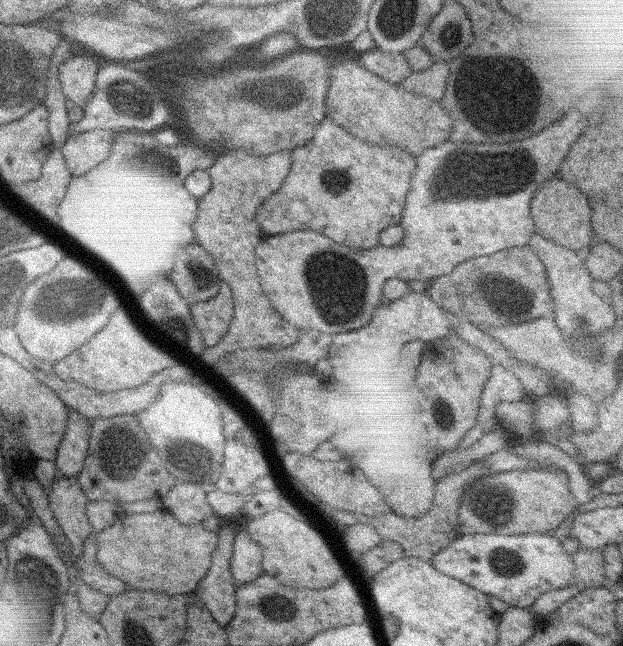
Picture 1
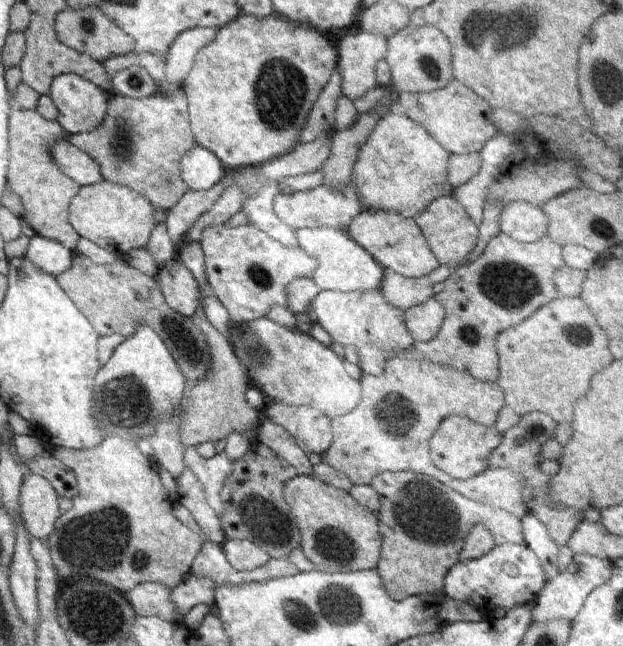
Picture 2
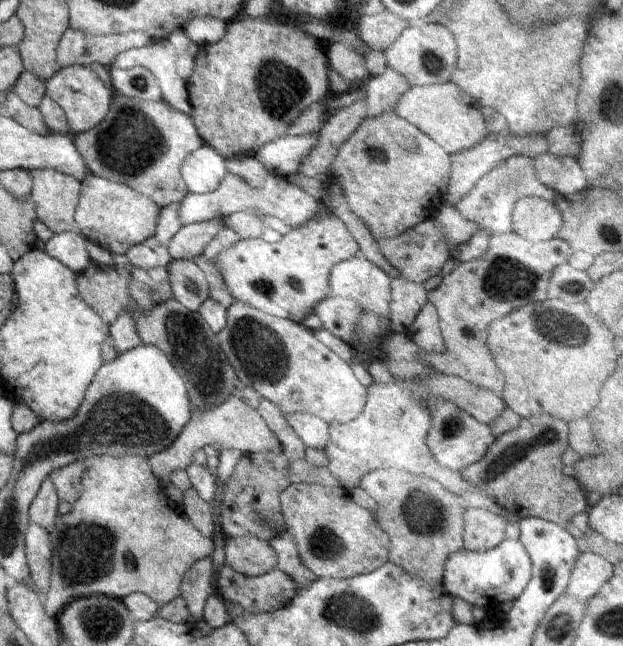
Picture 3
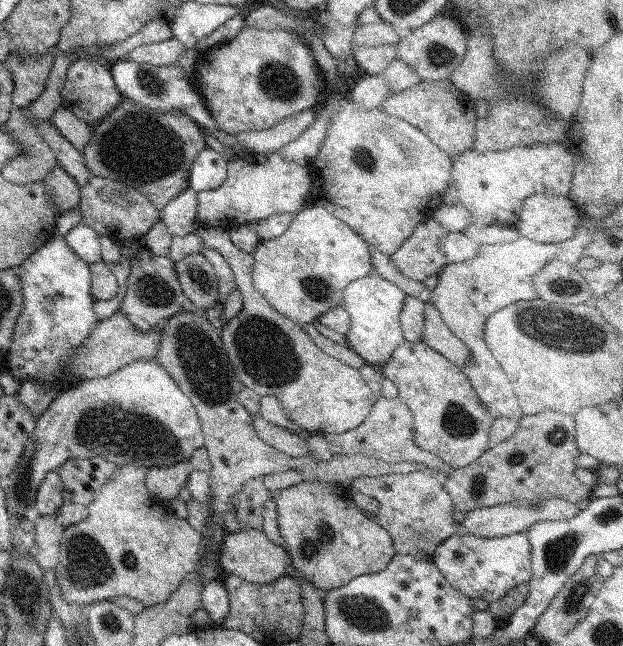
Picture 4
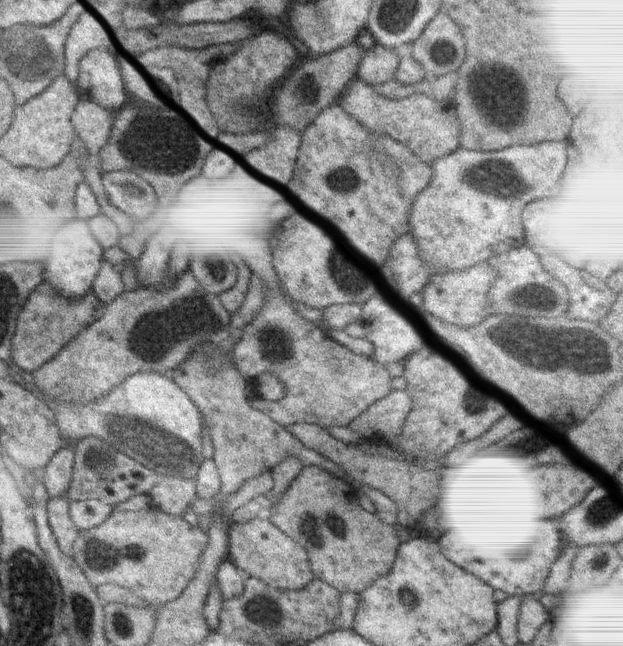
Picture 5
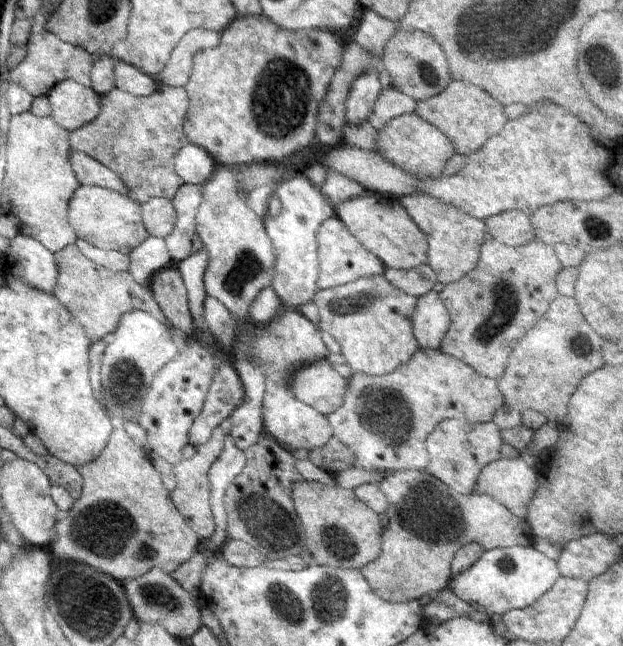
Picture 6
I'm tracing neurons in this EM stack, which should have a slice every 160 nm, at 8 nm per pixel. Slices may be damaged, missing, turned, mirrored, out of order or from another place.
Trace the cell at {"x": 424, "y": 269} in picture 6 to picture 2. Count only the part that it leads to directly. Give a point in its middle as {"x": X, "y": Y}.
{"x": 403, "y": 293}

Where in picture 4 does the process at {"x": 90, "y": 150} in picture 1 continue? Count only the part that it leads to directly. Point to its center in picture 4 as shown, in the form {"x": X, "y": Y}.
{"x": 78, "y": 134}

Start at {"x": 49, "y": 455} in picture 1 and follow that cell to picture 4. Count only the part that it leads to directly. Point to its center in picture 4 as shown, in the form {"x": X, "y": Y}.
{"x": 13, "y": 425}

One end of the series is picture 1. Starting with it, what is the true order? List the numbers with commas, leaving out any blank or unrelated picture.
1, 5, 4, 3, 2, 6

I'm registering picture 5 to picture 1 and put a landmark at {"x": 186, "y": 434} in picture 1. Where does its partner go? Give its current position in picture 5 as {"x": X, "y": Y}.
{"x": 174, "y": 443}

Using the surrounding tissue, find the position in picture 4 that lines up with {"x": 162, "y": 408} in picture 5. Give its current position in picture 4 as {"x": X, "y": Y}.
{"x": 156, "y": 414}

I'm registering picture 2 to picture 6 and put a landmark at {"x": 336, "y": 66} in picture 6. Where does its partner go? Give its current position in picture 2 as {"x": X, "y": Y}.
{"x": 336, "y": 66}

